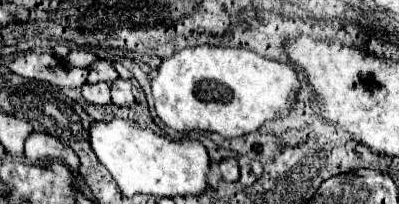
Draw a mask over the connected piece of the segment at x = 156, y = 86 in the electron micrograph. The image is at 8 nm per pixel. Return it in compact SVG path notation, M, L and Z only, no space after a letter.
M193 46L193 48L185 48L181 52L177 52L175 56L171 58L165 58L163 64L159 66L157 70L157 76L151 80L151 88L153 88L153 98L155 98L155 110L157 110L157 116L163 120L165 126L169 126L171 130L175 132L193 132L193 130L201 130L201 132L215 132L215 134L221 134L225 138L237 138L237 136L243 136L243 134L249 134L249 132L255 132L259 130L265 122L269 120L277 120L277 118L285 118L293 112L295 104L297 104L297 92L303 88L301 80L299 80L299 74L295 68L291 68L289 64L283 64L283 62L277 62L277 60L271 60L271 58L265 58L265 56L259 56L251 50L245 50L245 48L223 48L223 46Z

